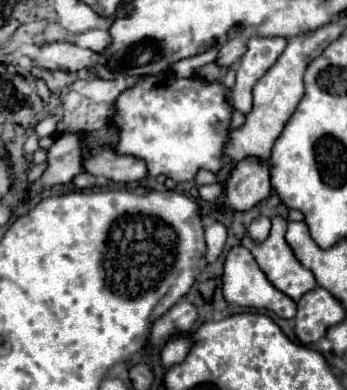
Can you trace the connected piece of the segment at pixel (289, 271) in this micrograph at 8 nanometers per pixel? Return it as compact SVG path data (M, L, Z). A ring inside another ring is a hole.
M277 216L269 238L261 246L255 246L247 233L243 236L243 246L249 248L251 254L257 258L257 264L261 266L269 282L297 302L305 292L313 290L317 282L313 274L293 258L289 246L285 246L285 226L287 218Z

